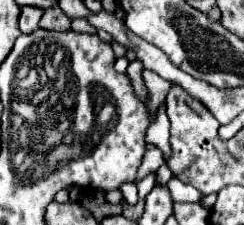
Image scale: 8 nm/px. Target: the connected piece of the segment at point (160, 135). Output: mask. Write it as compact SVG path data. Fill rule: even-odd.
M165 103L158 109L156 118L153 123L148 127L145 135L145 141L156 145L163 152L165 162L171 155L169 145L170 137L170 122L166 114Z

